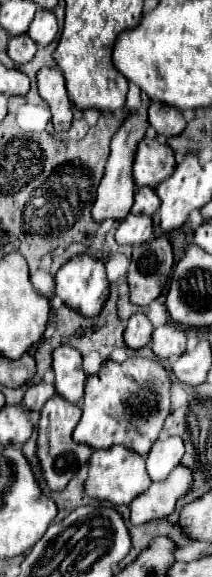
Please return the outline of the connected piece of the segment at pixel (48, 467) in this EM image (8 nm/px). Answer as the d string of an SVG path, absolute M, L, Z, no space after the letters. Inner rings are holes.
M54 395L48 399L48 403L40 411L40 423L38 423L38 441L36 441L36 457L42 467L42 477L50 491L62 491L70 479L76 475L76 471L88 463L92 449L86 445L78 445L72 441L72 431L80 421L80 407L68 403L60 395Z

